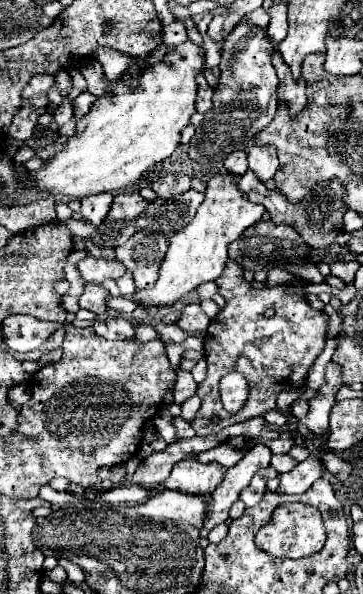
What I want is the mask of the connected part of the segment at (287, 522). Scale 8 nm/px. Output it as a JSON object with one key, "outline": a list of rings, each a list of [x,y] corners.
{"outline":[[[287,502],[287,504],[281,504],[273,512],[271,522],[265,524],[257,532],[255,544],[257,544],[257,548],[261,548],[267,554],[273,554],[277,558],[293,558],[295,560],[295,558],[311,556],[311,554],[319,552],[323,548],[323,544],[325,544],[325,528],[323,528],[321,514],[311,504],[303,504],[303,502]]]}

